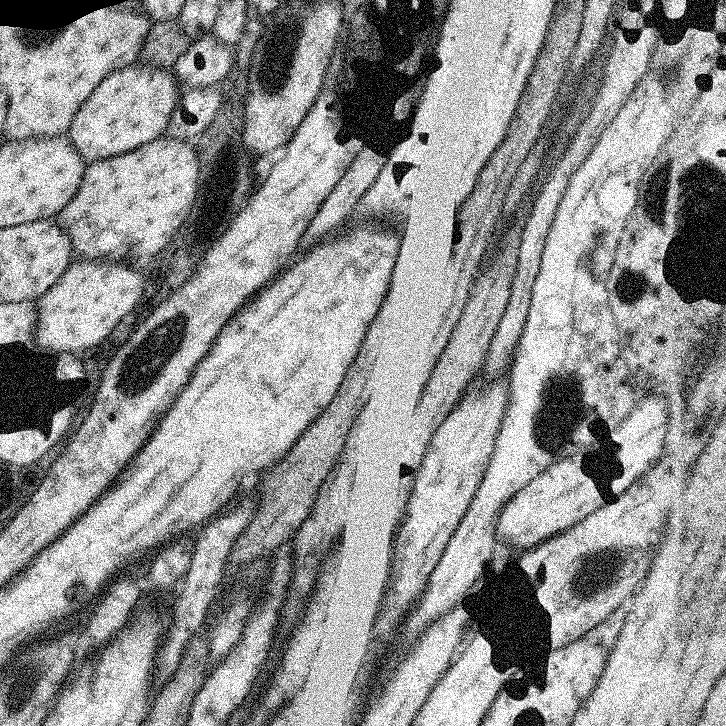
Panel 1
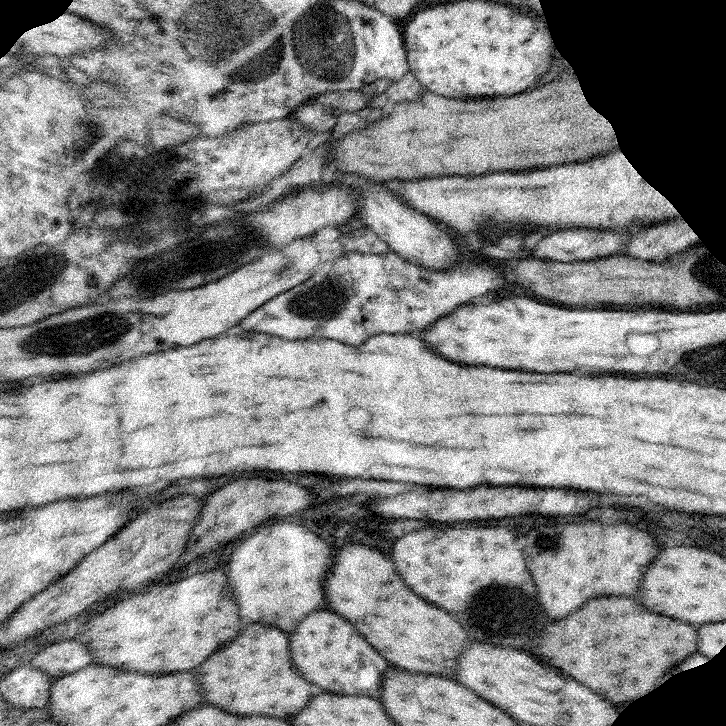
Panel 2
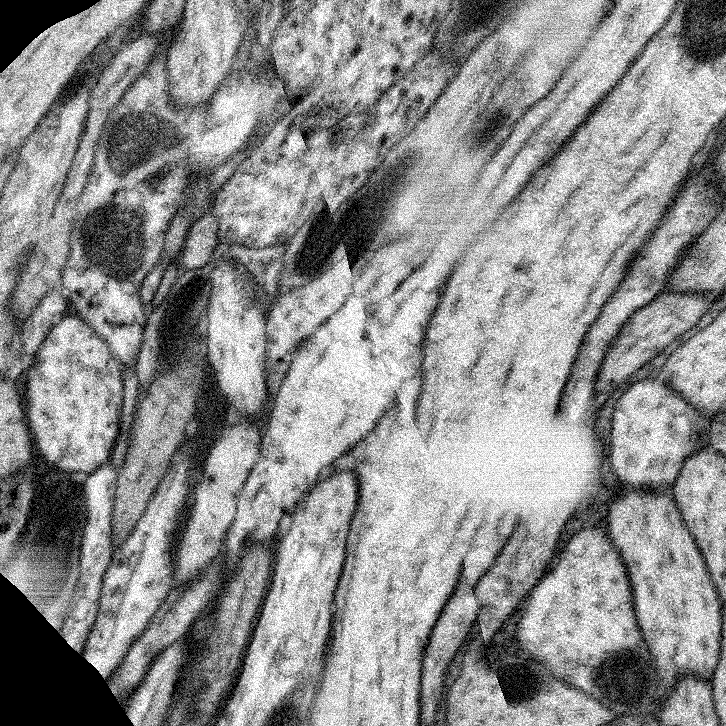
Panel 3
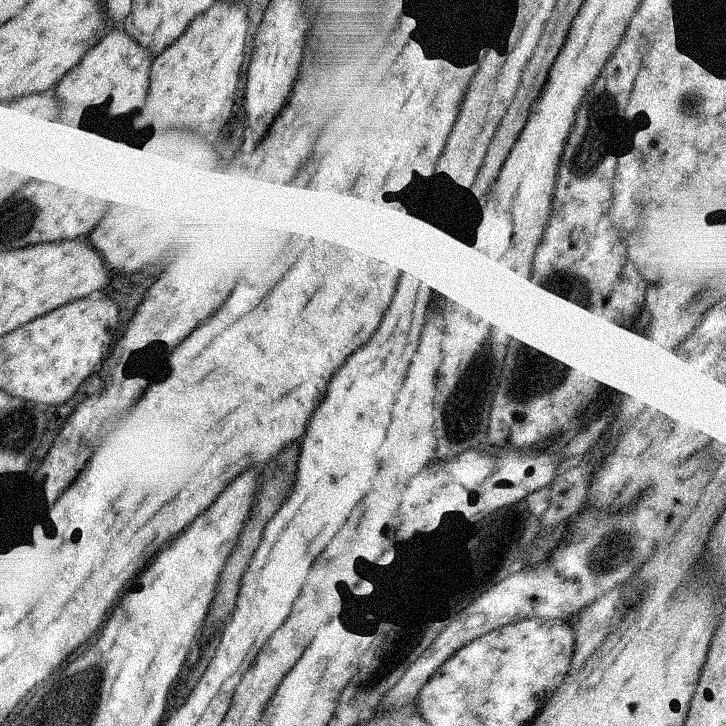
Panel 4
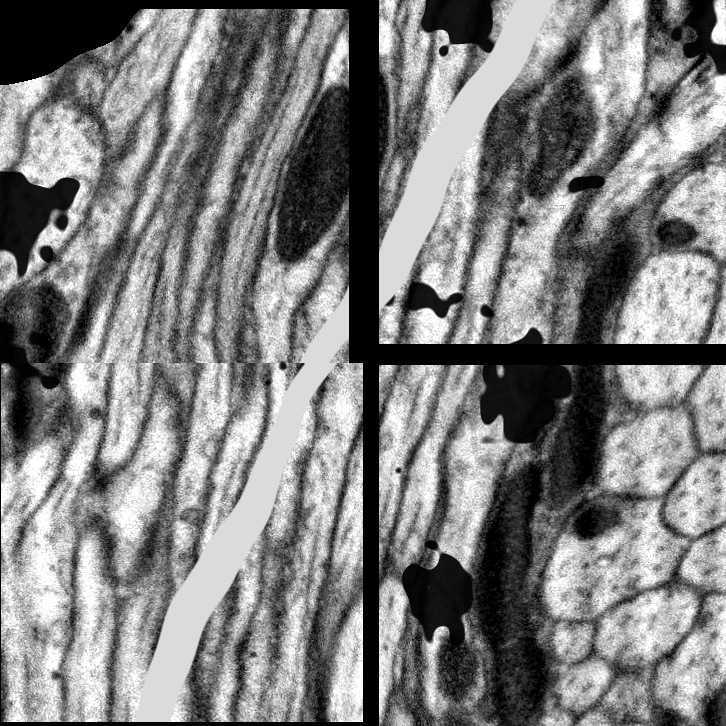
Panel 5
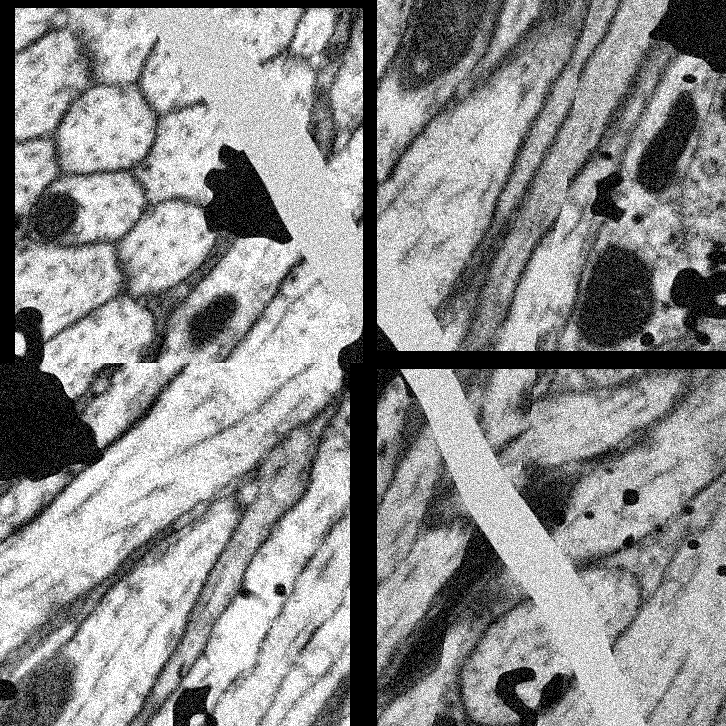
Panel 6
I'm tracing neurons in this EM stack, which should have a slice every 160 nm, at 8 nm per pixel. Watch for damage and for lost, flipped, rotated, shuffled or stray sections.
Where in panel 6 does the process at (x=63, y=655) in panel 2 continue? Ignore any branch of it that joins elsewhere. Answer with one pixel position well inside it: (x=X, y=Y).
(x=317, y=24)

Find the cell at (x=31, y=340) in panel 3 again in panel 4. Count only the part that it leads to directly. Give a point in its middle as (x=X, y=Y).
(x=590, y=623)

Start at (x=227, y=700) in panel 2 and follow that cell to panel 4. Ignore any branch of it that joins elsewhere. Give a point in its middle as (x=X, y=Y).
(x=113, y=81)

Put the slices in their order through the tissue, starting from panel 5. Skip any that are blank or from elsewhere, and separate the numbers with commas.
5, 1, 6, 4, 3, 2

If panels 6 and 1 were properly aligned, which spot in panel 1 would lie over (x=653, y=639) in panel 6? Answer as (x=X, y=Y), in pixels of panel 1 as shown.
(x=616, y=717)

